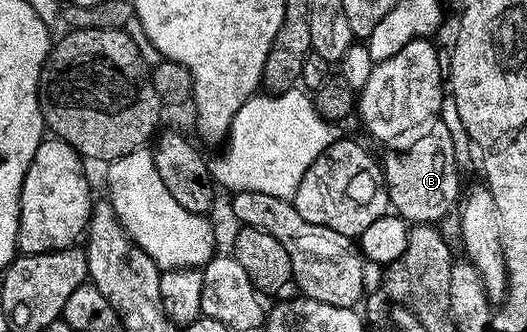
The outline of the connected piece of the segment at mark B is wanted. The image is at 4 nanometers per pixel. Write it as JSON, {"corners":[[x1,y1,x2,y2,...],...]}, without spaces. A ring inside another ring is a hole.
{"corners":[[441,119,429,122,414,139,403,153,394,149,382,157,388,199,391,210,411,226,434,225,449,213,450,207,454,207,459,198,460,162,454,155,452,135,448,135,448,127,444,127]]}

